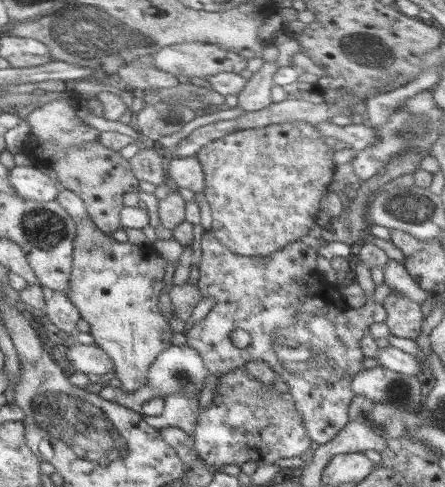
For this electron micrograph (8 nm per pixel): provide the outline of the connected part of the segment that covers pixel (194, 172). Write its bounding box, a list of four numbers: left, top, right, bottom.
[167,156,204,193]

